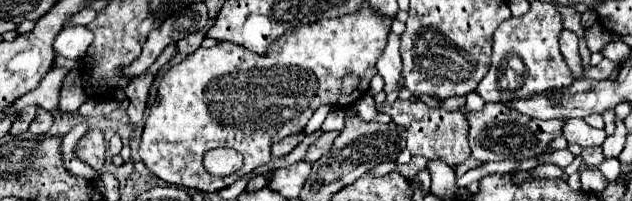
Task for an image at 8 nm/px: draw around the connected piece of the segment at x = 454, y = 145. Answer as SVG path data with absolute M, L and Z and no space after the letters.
M395 100L393 104L383 104L377 108L379 112L385 112L393 118L395 124L405 126L409 130L407 134L407 150L415 156L425 156L425 158L441 158L449 166L457 166L465 162L471 156L471 148L467 144L467 134L469 134L469 124L467 118L461 110L457 112L447 112L443 108L427 108L421 100L419 102L409 102L409 100Z

